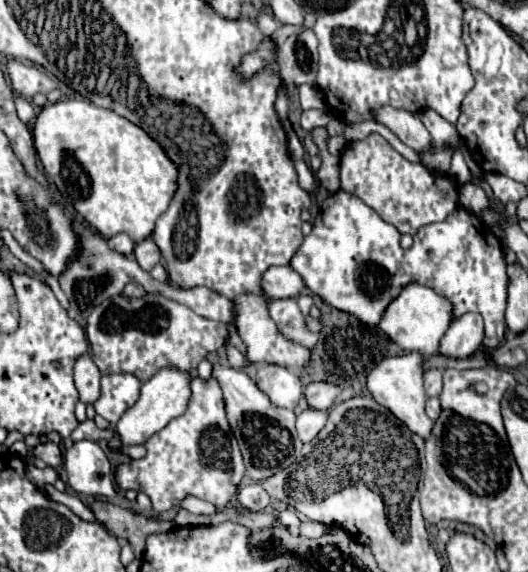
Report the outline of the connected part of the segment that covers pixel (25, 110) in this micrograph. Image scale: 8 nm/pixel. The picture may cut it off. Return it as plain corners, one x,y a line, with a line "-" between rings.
20,95
16,97
16,109
18,109
18,117
20,117
20,121
26,123
26,125
36,117
34,105
32,105
28,99
22,99

